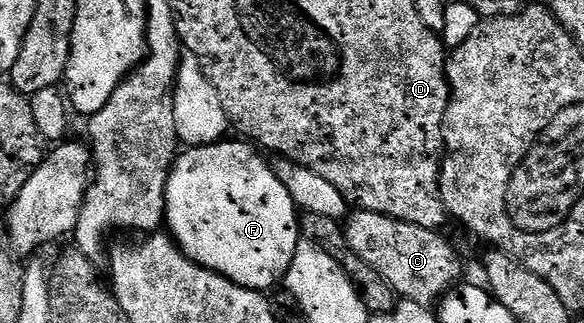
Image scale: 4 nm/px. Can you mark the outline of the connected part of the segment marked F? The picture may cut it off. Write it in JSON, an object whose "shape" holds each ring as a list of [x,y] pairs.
{"shape":[[[222,138],[215,144],[189,146],[178,155],[175,163],[172,165],[169,174],[169,185],[165,191],[165,219],[167,221],[167,228],[185,256],[191,258],[199,266],[203,266],[212,272],[217,272],[220,276],[225,276],[231,282],[235,282],[244,288],[268,293],[270,291],[269,288],[274,287],[273,289],[276,289],[279,282],[284,281],[287,270],[291,266],[291,258],[295,258],[295,250],[299,243],[299,209],[291,198],[291,194],[287,194],[287,186],[283,186],[283,182],[279,182],[274,165],[272,163],[268,164],[264,160],[266,157],[252,143],[246,142],[241,138],[229,139]]]}

